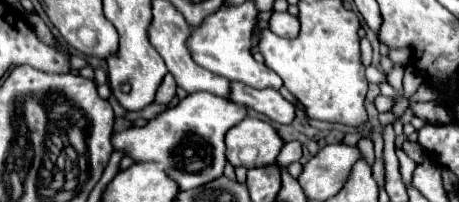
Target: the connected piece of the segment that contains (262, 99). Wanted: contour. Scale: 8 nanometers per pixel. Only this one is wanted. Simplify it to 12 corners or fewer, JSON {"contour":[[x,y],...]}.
{"contour":[[232,82],[230,102],[250,106],[272,122],[296,118],[278,90]]}

